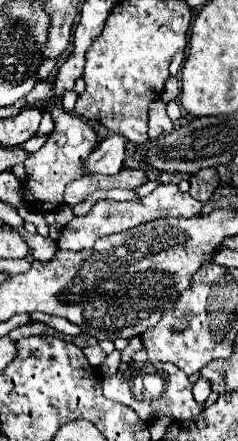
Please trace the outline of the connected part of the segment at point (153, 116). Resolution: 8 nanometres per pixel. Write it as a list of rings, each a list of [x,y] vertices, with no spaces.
[[[156,98],[148,110],[148,136],[156,138],[162,134],[164,128],[172,128],[172,120],[166,114],[166,104]]]

